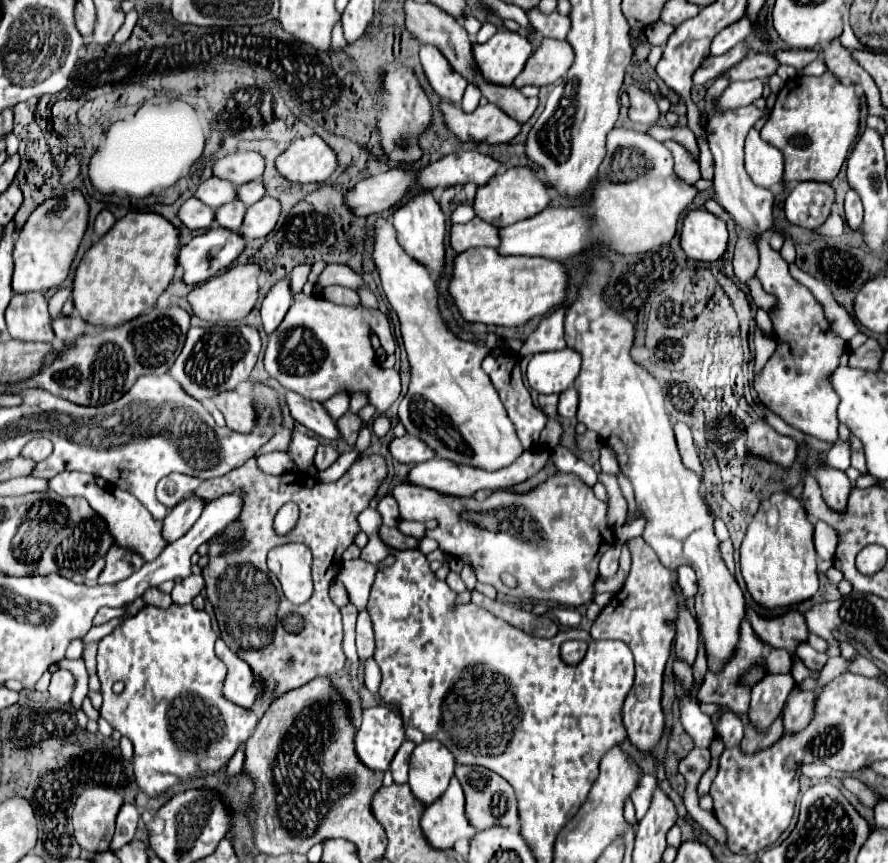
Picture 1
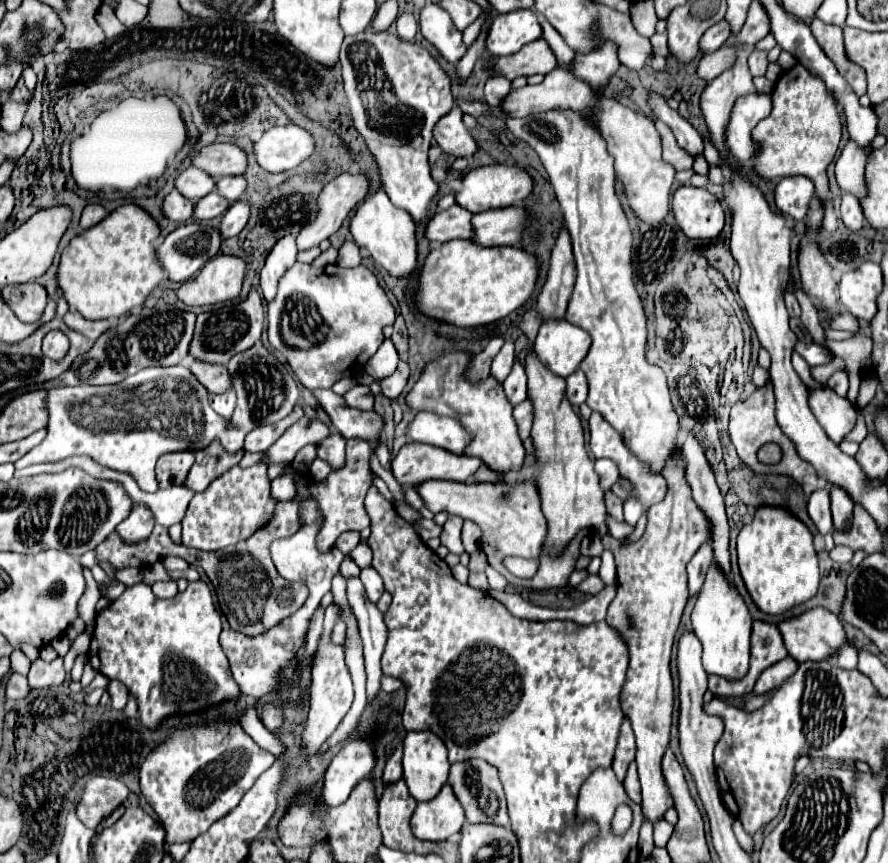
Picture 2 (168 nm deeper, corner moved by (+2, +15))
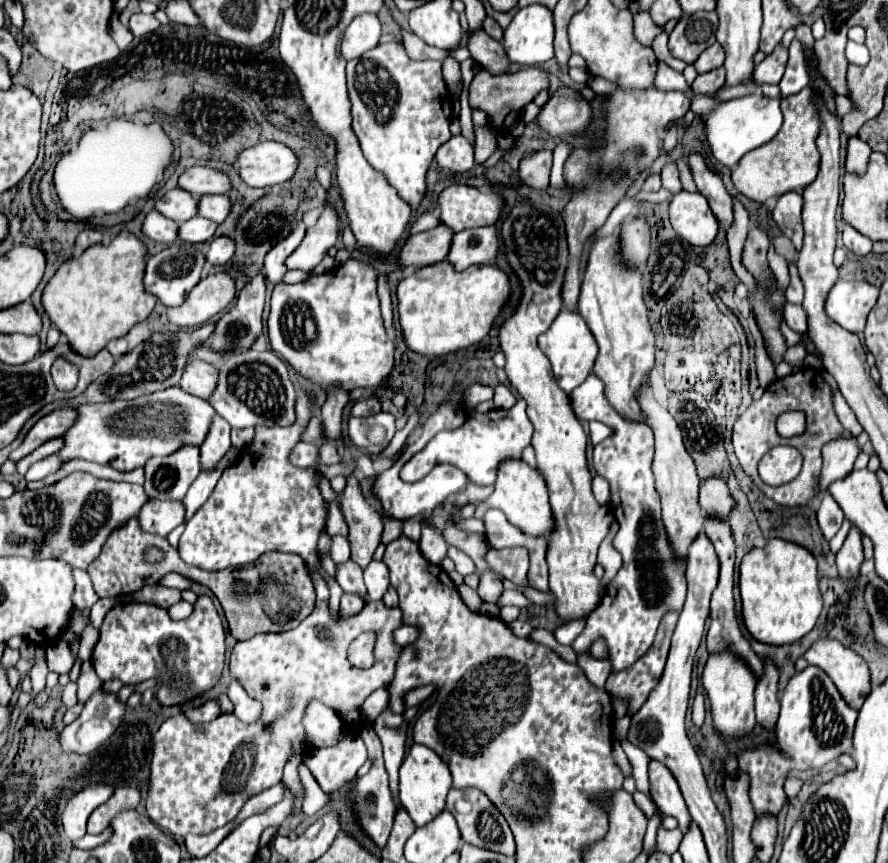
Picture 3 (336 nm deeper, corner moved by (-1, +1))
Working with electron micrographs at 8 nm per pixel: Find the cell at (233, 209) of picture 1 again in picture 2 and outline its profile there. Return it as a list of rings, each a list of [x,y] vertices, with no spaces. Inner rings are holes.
[[[209,193],[207,197],[199,199],[197,205],[195,205],[195,211],[193,211],[193,217],[197,219],[203,219],[203,221],[211,221],[211,219],[217,219],[221,215],[227,213],[229,209],[229,201],[225,197],[219,197],[219,193]]]

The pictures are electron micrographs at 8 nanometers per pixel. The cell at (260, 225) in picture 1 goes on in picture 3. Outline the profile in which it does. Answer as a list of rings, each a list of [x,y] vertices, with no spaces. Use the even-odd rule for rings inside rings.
[[[216,237],[206,251],[206,259],[210,265],[224,265],[234,255],[234,241],[228,237]]]

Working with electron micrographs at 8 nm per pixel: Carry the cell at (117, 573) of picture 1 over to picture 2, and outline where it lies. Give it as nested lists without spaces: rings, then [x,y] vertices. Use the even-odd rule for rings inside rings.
[[[135,505],[127,517],[127,521],[119,523],[115,533],[125,541],[125,543],[139,543],[145,541],[151,533],[153,527],[153,515],[145,505]]]

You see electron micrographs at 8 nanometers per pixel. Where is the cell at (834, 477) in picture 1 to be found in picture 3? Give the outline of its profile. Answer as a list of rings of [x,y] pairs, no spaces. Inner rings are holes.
[[[856,527],[850,529],[842,549],[836,553],[836,565],[838,573],[844,581],[852,581],[860,577],[860,565],[864,561],[862,555],[862,541],[860,541],[860,531]]]

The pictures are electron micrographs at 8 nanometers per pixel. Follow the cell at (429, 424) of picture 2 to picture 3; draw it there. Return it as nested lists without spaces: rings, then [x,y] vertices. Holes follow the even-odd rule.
[[[518,399],[518,403],[506,411],[492,409],[488,413],[472,413],[462,427],[436,433],[434,439],[430,439],[430,443],[403,466],[400,477],[406,482],[415,482],[424,478],[434,465],[450,463],[462,469],[474,485],[494,485],[500,463],[506,459],[522,459],[522,451],[530,445],[532,433],[534,427],[526,415],[524,399]]]

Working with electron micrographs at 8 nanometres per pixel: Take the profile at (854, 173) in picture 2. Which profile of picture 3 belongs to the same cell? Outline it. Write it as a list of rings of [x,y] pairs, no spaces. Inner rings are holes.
[[[850,137],[846,151],[848,151],[848,153],[846,153],[846,171],[862,175],[862,173],[866,171],[868,157],[870,157],[872,149],[870,149],[869,145],[866,145],[862,139]]]

